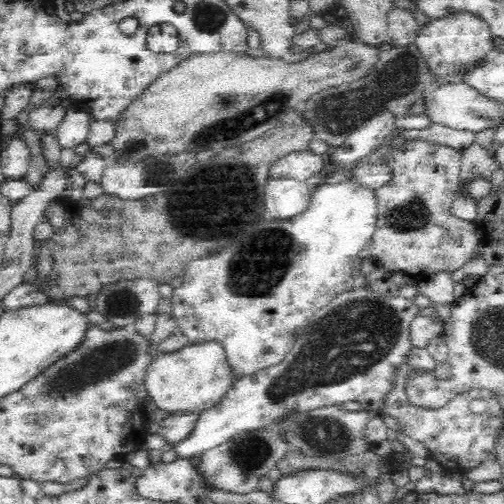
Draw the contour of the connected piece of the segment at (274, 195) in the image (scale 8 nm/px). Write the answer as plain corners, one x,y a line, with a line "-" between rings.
288,179
268,180
264,206
271,220
290,220
306,210
312,189
306,181

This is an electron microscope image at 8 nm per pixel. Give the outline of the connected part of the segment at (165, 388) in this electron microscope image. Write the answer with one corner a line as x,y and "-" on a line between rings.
218,340
189,344
176,352
156,354
153,359
145,373
144,387
152,402
171,414
212,408
236,380

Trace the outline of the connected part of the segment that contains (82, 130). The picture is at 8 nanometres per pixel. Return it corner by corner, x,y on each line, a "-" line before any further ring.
75,107
68,108
62,122
54,130
60,148
70,150
85,142
91,122
90,113
76,110

